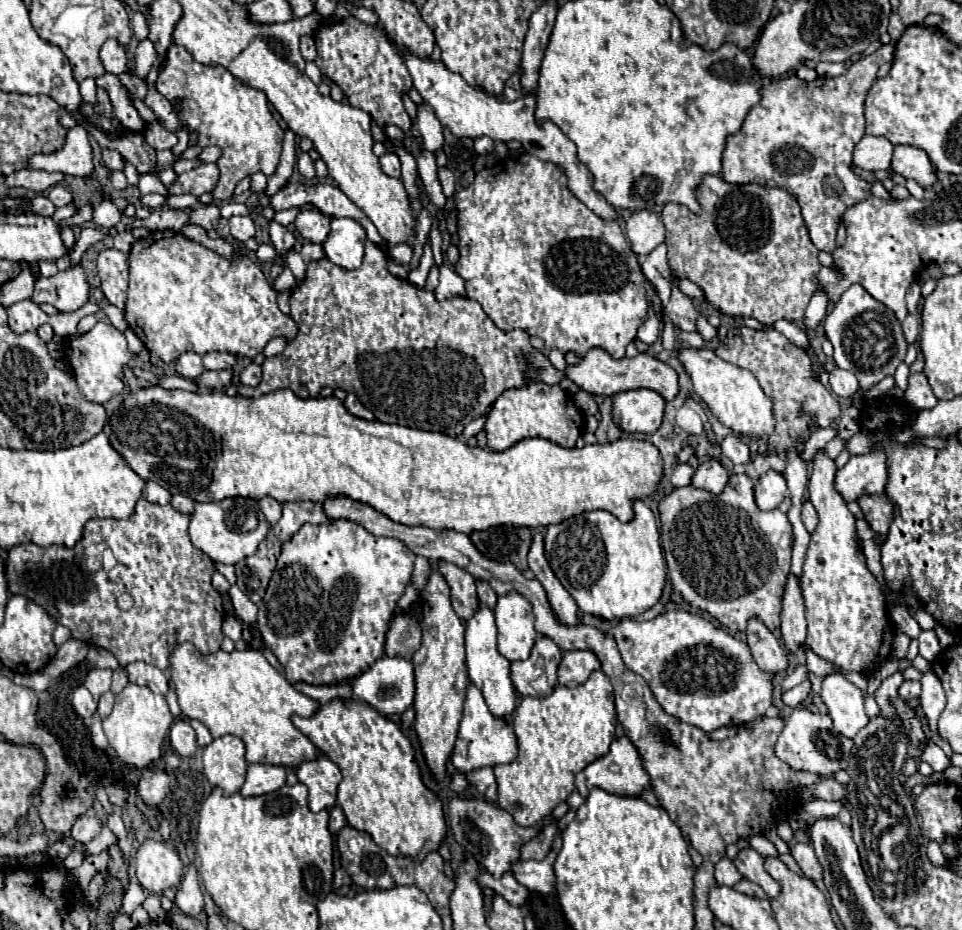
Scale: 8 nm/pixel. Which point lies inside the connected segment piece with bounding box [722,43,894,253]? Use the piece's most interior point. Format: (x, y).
(801, 133)

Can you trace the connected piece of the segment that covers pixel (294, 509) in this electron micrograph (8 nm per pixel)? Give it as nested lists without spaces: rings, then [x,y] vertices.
[[[294,501],[294,503],[284,503],[282,505],[282,517],[280,517],[280,521],[272,529],[274,529],[274,535],[280,541],[286,541],[302,527],[302,523],[318,525],[322,521],[324,523],[330,521],[324,515],[322,505],[318,505],[314,501]]]

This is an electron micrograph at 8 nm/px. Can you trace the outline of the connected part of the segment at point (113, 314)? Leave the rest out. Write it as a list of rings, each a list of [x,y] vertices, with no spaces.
[[[107,304],[101,307],[112,325],[120,332],[124,332],[128,328],[128,323],[125,319],[124,310],[118,309],[116,306]]]

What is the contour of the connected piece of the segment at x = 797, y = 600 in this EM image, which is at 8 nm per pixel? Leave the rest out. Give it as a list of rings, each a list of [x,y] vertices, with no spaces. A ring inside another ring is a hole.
[[[794,575],[788,577],[784,601],[782,601],[782,639],[788,651],[796,653],[802,649],[806,639],[806,609],[800,583]]]

